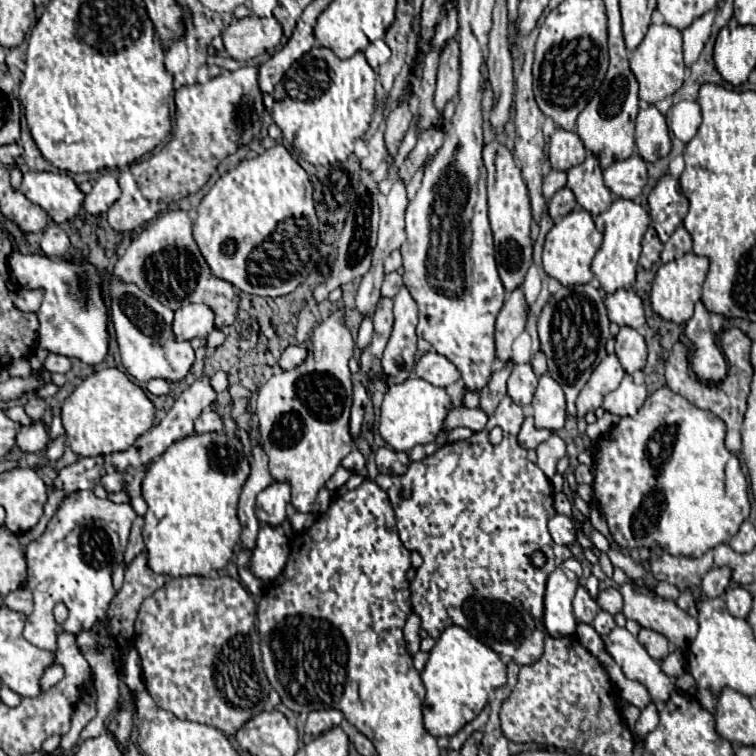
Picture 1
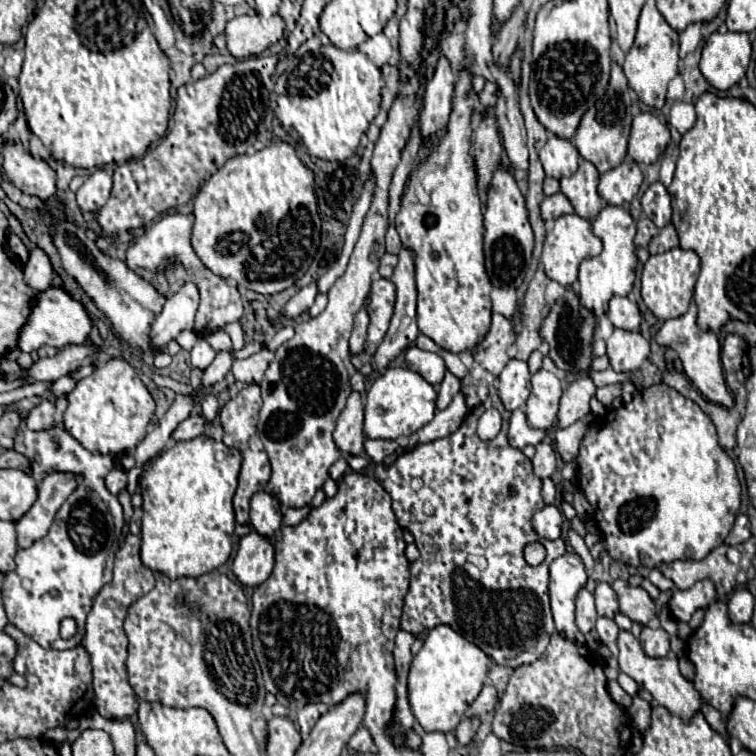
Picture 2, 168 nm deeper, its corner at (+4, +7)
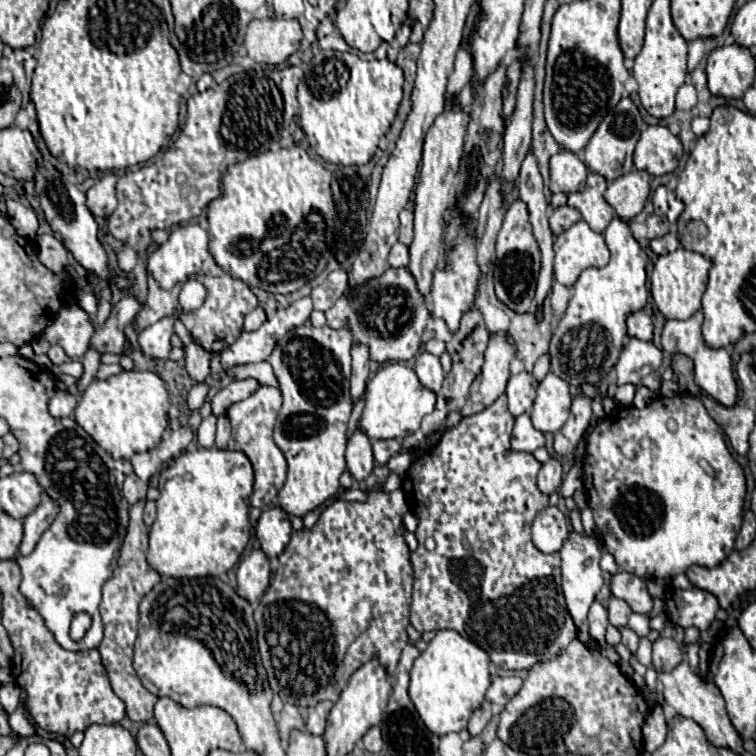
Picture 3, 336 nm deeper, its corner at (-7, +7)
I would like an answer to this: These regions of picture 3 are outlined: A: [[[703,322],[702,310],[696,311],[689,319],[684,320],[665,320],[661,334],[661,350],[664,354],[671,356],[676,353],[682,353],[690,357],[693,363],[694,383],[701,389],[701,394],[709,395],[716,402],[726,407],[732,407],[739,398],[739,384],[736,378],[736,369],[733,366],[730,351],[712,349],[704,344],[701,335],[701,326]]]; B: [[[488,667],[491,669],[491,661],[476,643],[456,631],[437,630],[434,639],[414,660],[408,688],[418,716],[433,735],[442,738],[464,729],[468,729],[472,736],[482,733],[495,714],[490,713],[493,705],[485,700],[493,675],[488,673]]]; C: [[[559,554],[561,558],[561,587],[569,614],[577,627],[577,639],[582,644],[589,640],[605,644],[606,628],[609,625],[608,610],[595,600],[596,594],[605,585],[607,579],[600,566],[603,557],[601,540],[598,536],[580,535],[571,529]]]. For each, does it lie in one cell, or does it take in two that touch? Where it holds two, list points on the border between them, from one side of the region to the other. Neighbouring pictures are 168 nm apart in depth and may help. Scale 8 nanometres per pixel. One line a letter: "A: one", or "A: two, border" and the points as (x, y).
A: one
B: two, border (485, 700), (469, 716), (466, 724), (467, 728)
C: two, border (594, 599), (589, 606), (586, 616), (588, 633), (591, 639)

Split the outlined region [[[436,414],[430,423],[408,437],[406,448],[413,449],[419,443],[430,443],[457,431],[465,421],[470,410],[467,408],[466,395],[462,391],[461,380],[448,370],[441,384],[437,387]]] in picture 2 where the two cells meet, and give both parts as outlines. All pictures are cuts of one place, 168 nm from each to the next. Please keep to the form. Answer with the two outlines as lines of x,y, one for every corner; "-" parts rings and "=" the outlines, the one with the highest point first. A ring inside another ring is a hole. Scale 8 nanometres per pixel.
448,370
441,384
437,387
438,397
436,401
436,410
444,410
449,407
455,395
462,390
461,380
455,377
454,372
=
460,390
460,393
455,395
449,407
444,410
436,410
436,414
430,423
408,437
406,443
409,444
406,444
406,448
413,449
419,443
430,443
433,440
451,435
451,433
457,431
469,413
466,395
464,391

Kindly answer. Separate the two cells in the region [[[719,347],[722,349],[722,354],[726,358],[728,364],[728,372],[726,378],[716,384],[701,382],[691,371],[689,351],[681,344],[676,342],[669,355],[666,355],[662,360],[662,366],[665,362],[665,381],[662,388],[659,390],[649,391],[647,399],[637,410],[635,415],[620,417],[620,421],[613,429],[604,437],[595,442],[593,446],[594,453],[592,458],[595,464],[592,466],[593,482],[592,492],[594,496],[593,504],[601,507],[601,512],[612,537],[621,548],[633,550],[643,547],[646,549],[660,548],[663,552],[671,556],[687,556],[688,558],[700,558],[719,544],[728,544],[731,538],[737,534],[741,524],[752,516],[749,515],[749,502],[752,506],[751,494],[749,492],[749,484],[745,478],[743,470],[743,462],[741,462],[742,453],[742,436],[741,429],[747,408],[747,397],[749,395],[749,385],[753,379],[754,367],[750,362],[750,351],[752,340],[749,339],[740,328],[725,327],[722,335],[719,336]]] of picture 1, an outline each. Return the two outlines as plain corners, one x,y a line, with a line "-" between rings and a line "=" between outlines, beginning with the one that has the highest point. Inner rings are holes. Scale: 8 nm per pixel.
725,327
724,331
722,331
722,335
719,336
719,347
720,349
722,349
722,354
724,354
726,363
728,364
728,372
726,378
721,382
718,382
716,384
701,382
701,380
699,380
691,371
689,351
681,344
680,341
676,342
670,354
666,355
666,357
662,360
662,366
665,362
665,381
663,382
670,390
672,390
672,392
680,394
680,396
693,403
695,406
697,406
697,408
702,408
702,410
709,410
709,412
713,412
713,414
715,414
717,418
721,418
726,427
726,435
724,440
725,447
727,447
727,450
729,450
731,454
741,456
741,429
743,427
743,421
747,408
747,397
749,395
750,389
749,385
751,385
754,374
754,367
750,362
752,340
750,340
749,337
745,335
742,330
740,330
740,328
=
666,384
661,385
659,390
649,391
647,399
637,410
635,415
620,417
620,421
613,429
604,437
595,442
593,446
594,453
592,458
595,464
592,466
593,482
592,492
594,496
593,504
601,507
601,512
612,537
621,548
633,550
643,547
646,549
660,548
663,552
671,556
687,556
688,558
700,558
719,544
728,544
731,538
737,534
741,524
752,516
749,515
749,502
752,506
751,494
749,492
749,484
745,478
743,470
743,462
741,458
731,454
725,447
726,427
721,418
717,418
713,412
697,408
693,403
680,396
676,392
672,392

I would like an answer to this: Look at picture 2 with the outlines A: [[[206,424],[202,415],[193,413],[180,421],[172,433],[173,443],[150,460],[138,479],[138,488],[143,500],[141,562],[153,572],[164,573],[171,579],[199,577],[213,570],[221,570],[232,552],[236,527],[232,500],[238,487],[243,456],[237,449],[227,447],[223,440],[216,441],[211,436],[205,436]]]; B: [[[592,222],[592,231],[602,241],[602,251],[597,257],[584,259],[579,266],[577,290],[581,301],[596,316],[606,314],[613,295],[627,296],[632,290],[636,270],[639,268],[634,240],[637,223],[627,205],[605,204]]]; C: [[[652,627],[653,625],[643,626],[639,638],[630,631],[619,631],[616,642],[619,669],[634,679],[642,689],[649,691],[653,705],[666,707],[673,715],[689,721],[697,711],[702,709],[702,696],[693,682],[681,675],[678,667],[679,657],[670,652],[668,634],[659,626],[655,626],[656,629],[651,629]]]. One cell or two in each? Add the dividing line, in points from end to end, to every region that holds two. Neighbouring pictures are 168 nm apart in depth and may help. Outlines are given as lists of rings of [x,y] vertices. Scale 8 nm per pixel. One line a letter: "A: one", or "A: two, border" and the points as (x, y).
A: two, border (203, 434), (199, 434), (189, 440), (173, 442)
B: one
C: two, border (638, 638), (642, 650), (650, 656), (664, 656), (670, 653)

